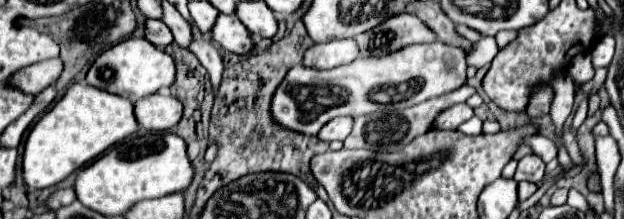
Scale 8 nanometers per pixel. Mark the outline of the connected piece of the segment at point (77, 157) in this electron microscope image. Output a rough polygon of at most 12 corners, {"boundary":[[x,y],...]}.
{"boundary":[[74,83],[28,133],[22,179],[52,187],[136,133],[132,101]]}

